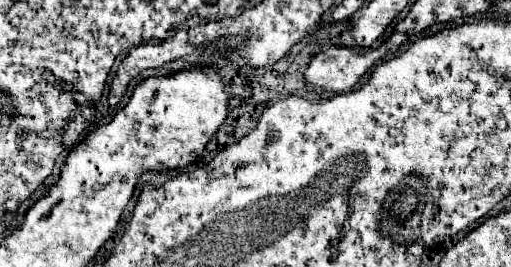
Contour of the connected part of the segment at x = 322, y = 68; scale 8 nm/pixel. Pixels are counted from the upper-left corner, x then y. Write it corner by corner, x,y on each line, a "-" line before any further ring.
384,45
363,53
351,47
329,47
313,57
305,71
305,79
319,89
337,93
351,91
374,63
387,53
388,49

